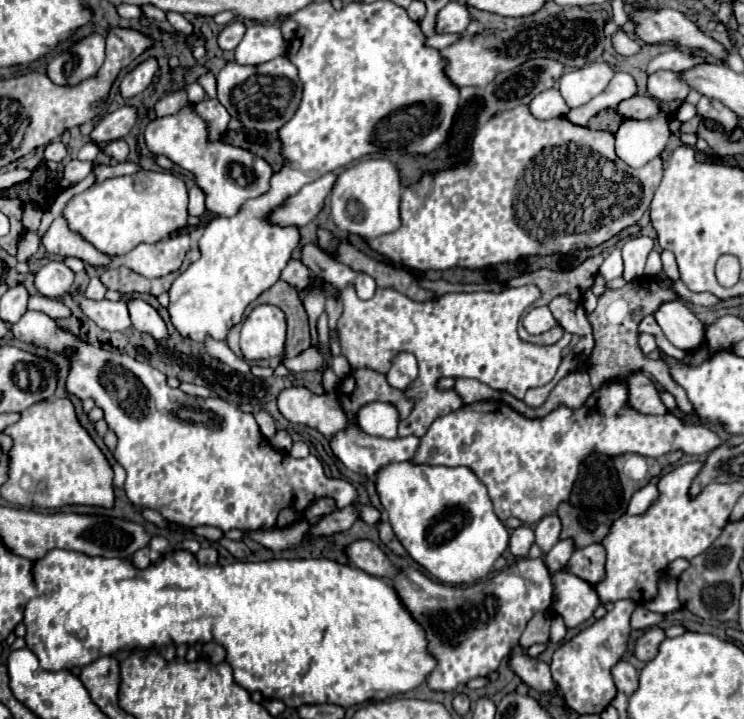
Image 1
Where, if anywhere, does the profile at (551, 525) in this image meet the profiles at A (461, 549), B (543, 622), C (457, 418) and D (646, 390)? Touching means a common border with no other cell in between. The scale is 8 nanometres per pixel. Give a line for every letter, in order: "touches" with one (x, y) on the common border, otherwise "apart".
A: apart
B: apart
C: touches (543, 517)
D: apart

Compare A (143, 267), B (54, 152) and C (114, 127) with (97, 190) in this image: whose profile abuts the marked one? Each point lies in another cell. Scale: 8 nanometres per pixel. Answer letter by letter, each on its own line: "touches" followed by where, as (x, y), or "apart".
A: touches (150, 243)
B: apart
C: apart

